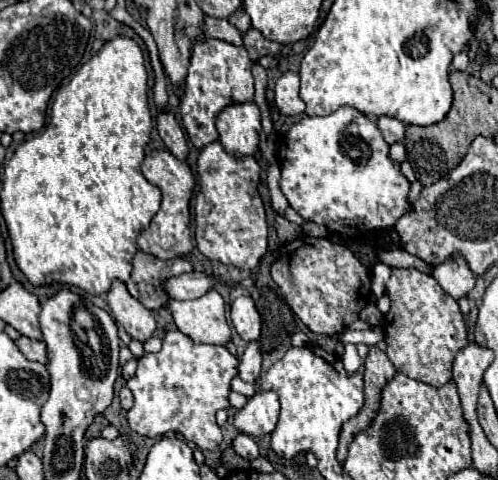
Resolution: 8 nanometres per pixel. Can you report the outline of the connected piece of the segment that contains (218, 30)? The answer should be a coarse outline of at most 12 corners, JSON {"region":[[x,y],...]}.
{"region":[[205,16],[207,38],[243,44],[243,34],[225,18]]}

